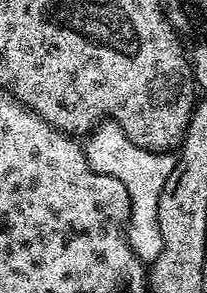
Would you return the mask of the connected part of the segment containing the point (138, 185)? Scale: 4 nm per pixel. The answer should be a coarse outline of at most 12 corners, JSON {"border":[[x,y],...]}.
{"border":[[112,121],[84,140],[95,169],[127,189],[129,247],[151,265],[174,156],[135,145]]}

